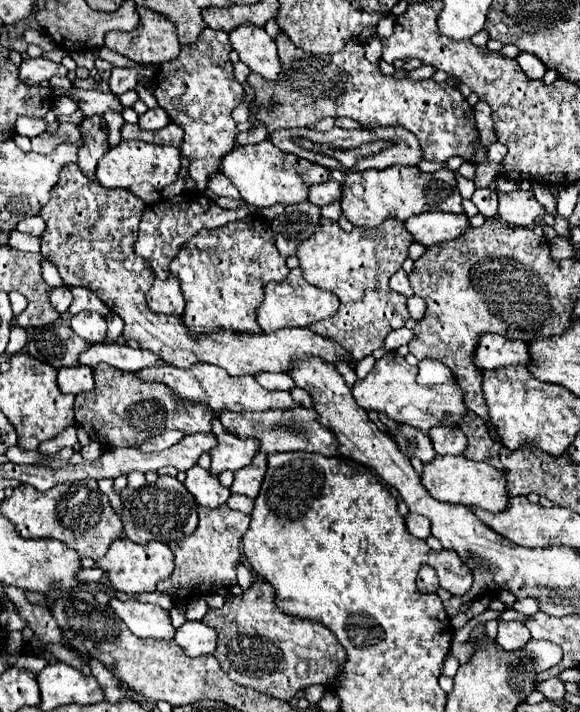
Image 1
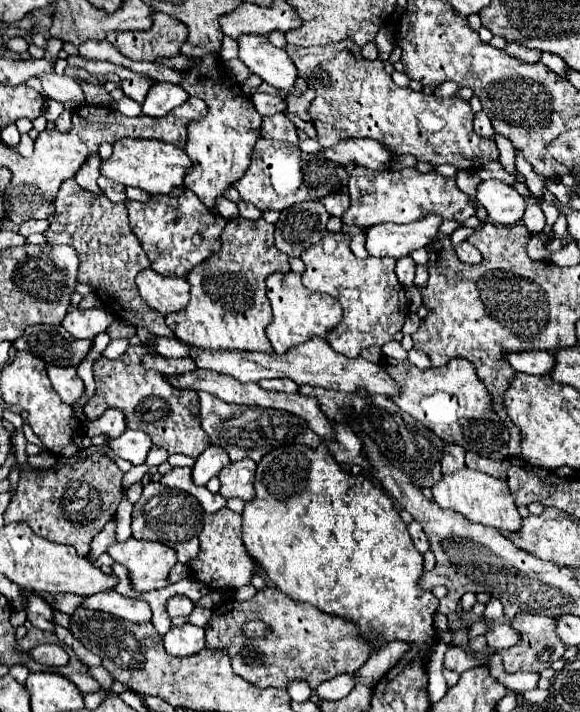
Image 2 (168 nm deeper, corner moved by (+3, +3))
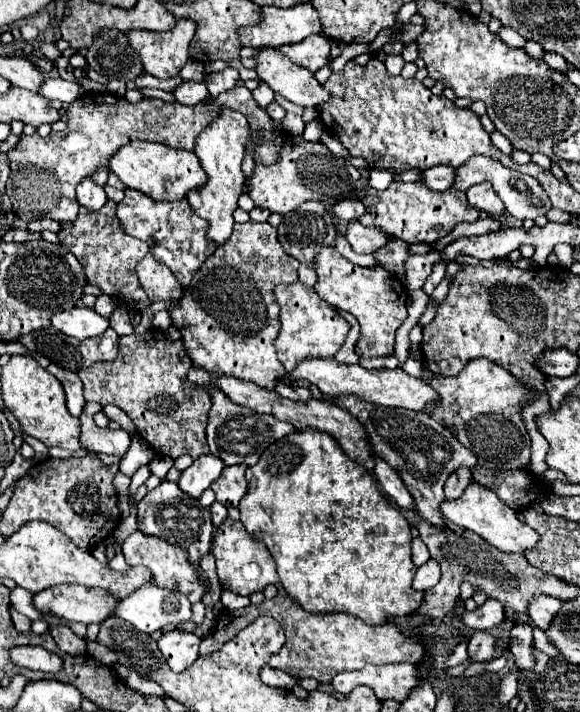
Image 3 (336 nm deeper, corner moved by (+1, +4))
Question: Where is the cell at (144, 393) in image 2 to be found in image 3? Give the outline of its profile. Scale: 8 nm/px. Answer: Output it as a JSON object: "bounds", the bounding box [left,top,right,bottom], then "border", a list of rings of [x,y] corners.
{"bounds":[78,330,212,458],"border":[[[148,330],[144,334],[122,336],[118,356],[112,362],[98,362],[80,370],[78,376],[84,384],[84,398],[88,402],[116,404],[130,416],[148,446],[170,458],[182,454],[198,458],[208,452],[206,424],[212,400],[204,388],[188,382],[190,366],[192,360],[182,340],[170,340],[162,330]]]}

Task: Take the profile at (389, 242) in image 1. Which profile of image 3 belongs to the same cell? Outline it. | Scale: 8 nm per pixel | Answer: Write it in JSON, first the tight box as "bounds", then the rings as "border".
{"bounds":[314,248,408,358],"border":[[[322,248],[318,254],[318,264],[314,266],[318,282],[314,286],[316,294],[338,310],[346,310],[360,322],[360,340],[356,344],[356,354],[360,358],[378,358],[394,350],[394,334],[406,320],[408,290],[404,284],[384,268],[362,268],[346,260],[336,248]]]}

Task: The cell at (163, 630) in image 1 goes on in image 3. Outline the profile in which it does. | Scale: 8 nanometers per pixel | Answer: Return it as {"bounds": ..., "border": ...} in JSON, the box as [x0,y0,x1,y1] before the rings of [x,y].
{"bounds":[32,584,118,624],"border":[[[66,584],[38,592],[32,600],[38,612],[82,624],[106,620],[106,616],[110,616],[110,608],[118,604],[118,600],[114,600],[112,596],[102,596],[102,592]]]}

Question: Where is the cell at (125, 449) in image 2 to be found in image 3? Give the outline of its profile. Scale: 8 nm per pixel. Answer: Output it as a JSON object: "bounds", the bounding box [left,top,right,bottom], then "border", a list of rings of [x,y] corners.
{"bounds":[80,404,130,456],"border":[[[88,404],[86,416],[80,416],[82,432],[80,432],[80,444],[84,450],[92,454],[114,454],[124,456],[130,448],[130,436],[122,429],[110,430],[110,428],[98,428],[92,420],[92,416],[98,412],[98,404]]]}

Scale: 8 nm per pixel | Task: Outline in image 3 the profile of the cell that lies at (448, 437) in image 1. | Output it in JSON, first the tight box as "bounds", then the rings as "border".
{"bounds":[444,468,472,500],"border":[[[460,468],[460,472],[454,472],[454,476],[450,476],[446,480],[446,486],[444,486],[444,494],[448,500],[456,500],[464,494],[464,490],[468,488],[468,484],[472,482],[472,474],[466,472],[464,468]]]}

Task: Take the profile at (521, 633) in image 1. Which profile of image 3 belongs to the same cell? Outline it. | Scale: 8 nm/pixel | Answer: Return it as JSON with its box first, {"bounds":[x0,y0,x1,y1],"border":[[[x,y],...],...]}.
{"bounds":[468,632,496,662],"border":[[[474,632],[472,638],[468,640],[468,658],[472,662],[488,662],[494,658],[496,638],[490,636],[488,632]]]}

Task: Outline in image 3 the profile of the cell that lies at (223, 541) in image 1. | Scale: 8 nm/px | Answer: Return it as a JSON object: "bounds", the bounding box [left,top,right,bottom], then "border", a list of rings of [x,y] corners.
{"bounds":[212,518,278,596],"border":[[[226,518],[222,526],[216,530],[212,540],[212,552],[216,556],[218,576],[222,580],[222,588],[228,588],[240,596],[250,596],[252,592],[262,592],[268,584],[278,584],[276,564],[264,542],[256,542],[256,538],[244,528],[238,520]]]}

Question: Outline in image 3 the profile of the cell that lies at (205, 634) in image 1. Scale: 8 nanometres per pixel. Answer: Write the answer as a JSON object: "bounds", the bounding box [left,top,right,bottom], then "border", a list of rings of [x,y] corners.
{"bounds":[158,630,200,672],"border":[[[182,630],[166,632],[158,640],[158,650],[162,652],[166,664],[174,672],[184,672],[194,664],[194,660],[198,658],[198,646],[200,646],[200,638]]]}

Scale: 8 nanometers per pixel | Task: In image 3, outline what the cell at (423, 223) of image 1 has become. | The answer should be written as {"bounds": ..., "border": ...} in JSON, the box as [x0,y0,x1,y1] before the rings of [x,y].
{"bounds":[344,220,388,254],"border":[[[358,220],[348,222],[344,236],[358,254],[372,254],[374,250],[382,248],[382,244],[386,244],[388,240],[384,232],[378,232],[378,228],[366,228]]]}

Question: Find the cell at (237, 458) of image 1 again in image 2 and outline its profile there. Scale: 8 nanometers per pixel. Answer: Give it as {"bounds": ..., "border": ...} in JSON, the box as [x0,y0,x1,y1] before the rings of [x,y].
{"bounds":[192,445,232,485],"border":[[[210,445],[210,447],[198,457],[198,461],[196,461],[194,469],[192,469],[192,481],[194,481],[196,485],[206,485],[214,475],[220,473],[222,467],[226,467],[226,465],[230,465],[230,463],[232,463],[232,461],[230,461],[228,453],[226,453],[222,447]]]}

